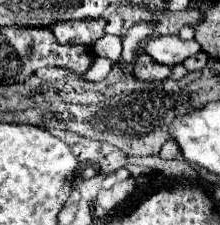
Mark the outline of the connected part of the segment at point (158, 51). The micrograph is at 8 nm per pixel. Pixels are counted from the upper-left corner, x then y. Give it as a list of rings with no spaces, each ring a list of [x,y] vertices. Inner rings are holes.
[[[154,36],[146,44],[146,54],[150,54],[158,64],[166,66],[182,64],[200,50],[202,48],[196,40],[180,40],[180,36]]]

